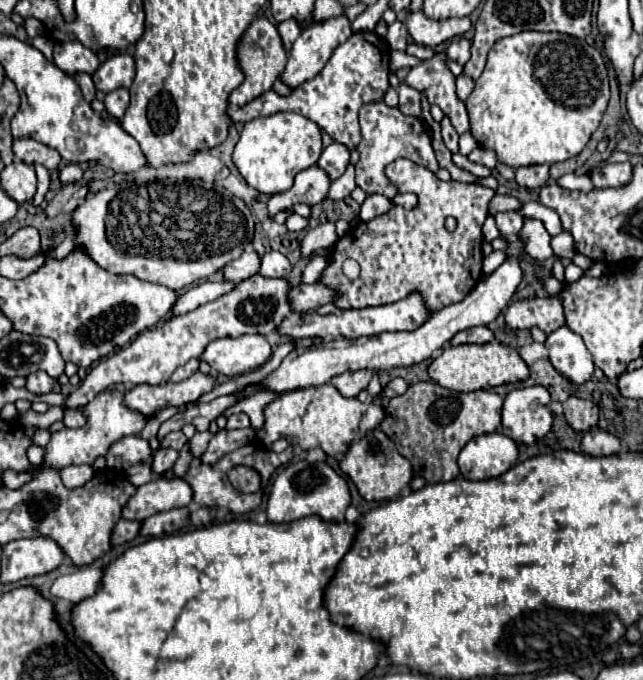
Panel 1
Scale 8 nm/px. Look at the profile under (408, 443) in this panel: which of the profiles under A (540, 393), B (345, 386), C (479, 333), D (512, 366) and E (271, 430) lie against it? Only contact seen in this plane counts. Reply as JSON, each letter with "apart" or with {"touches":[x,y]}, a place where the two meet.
{"A":{"touches":[501,412]},"B":"apart","C":"apart","D":{"touches":[456,390]},"E":{"touches":[383,416]}}

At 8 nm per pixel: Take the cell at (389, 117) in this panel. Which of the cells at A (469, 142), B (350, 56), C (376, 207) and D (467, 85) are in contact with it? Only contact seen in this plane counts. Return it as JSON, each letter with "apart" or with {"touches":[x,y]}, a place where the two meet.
{"A":"apart","B":{"touches":[358,120]},"C":{"touches":[381,194]},"D":"apart"}

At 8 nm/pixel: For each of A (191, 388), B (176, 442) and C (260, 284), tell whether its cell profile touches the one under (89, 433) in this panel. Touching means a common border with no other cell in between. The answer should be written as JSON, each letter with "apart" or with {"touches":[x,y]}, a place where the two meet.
{"A":{"touches":[129,407]},"B":"apart","C":{"touches":[94,398]}}

